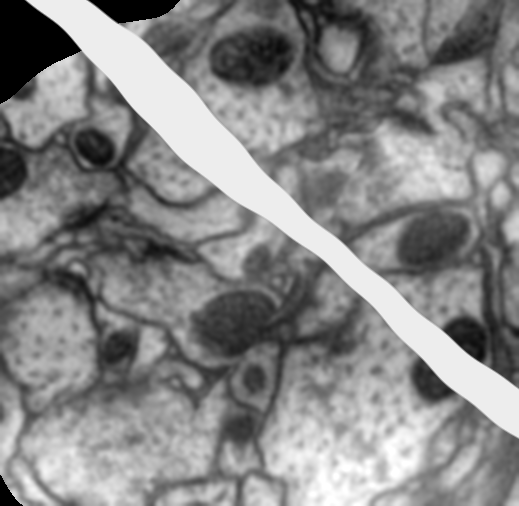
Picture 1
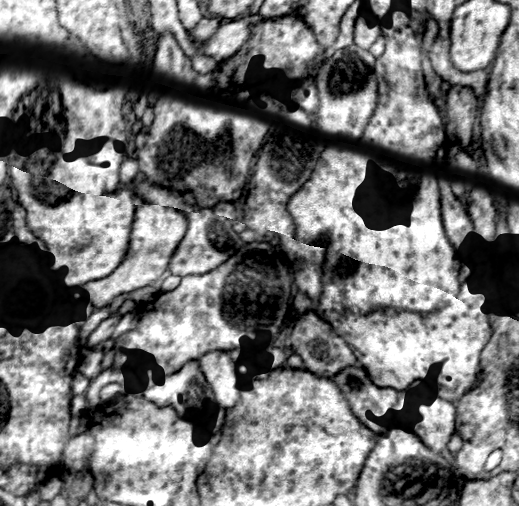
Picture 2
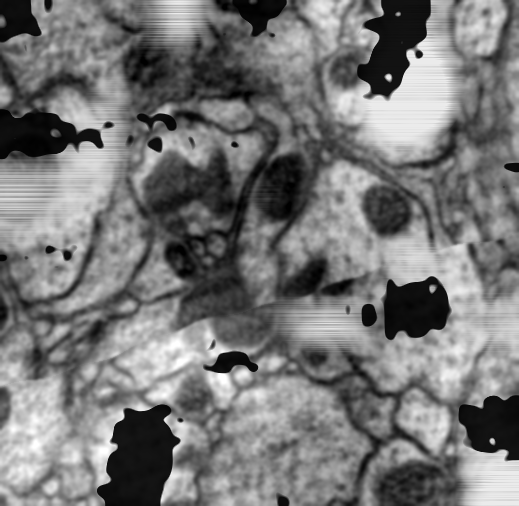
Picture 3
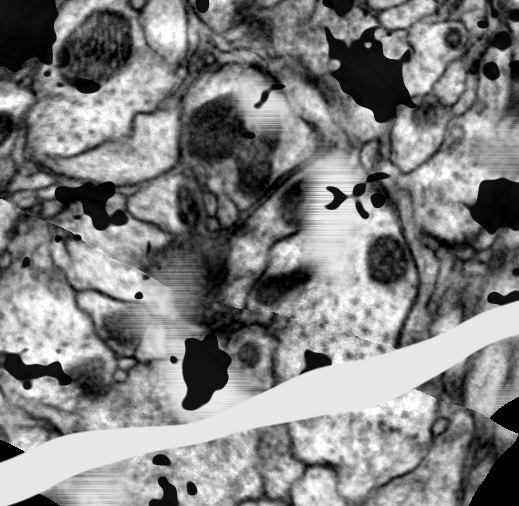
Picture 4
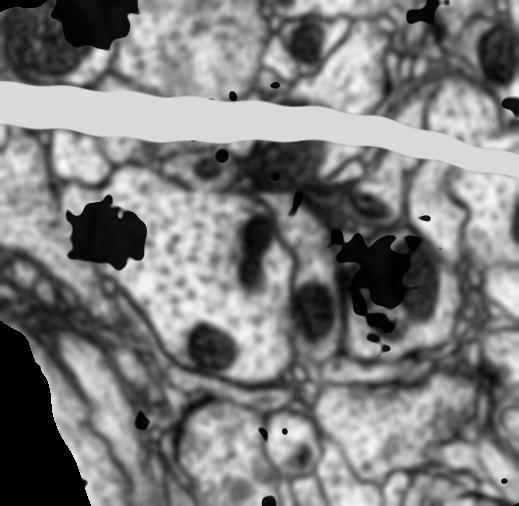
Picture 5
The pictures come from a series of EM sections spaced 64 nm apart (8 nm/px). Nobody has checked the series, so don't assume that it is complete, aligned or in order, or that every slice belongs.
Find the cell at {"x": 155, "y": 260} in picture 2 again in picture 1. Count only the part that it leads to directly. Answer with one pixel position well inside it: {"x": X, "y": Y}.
{"x": 220, "y": 214}

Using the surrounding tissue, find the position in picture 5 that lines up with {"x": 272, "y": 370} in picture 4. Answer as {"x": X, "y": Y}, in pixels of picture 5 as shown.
{"x": 176, "y": 177}

